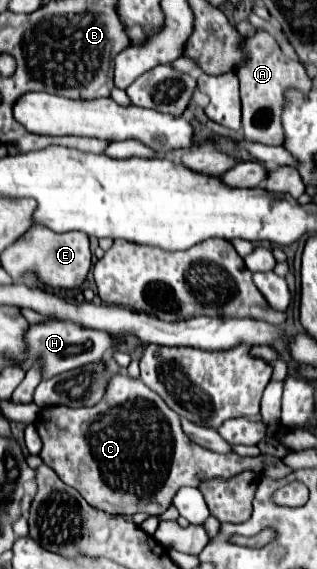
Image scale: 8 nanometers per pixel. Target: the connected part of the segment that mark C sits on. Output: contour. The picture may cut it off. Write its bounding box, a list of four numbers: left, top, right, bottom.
[35,375,291,517]

